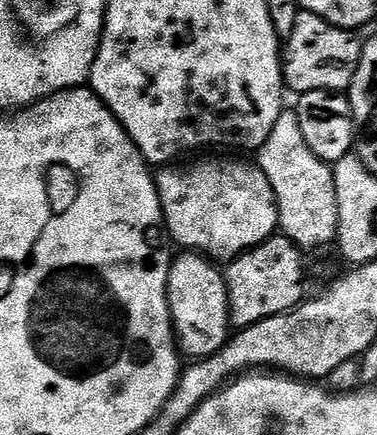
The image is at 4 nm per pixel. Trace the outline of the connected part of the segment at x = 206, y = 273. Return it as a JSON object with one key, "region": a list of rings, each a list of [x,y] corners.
{"region":[[[190,250],[179,255],[171,261],[167,283],[167,301],[171,311],[171,324],[175,328],[175,343],[184,357],[212,356],[227,345],[232,331],[227,282],[224,273],[220,269],[218,272],[215,269],[218,267],[208,257]]]}

